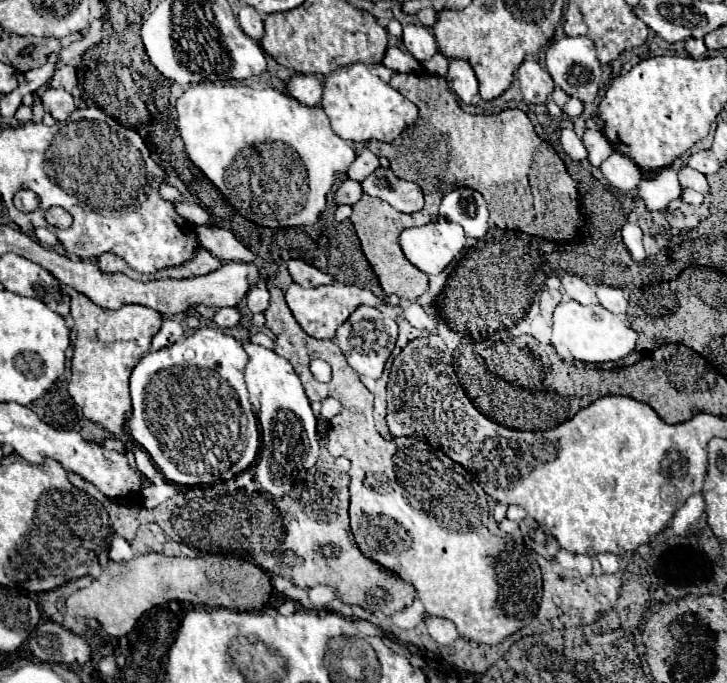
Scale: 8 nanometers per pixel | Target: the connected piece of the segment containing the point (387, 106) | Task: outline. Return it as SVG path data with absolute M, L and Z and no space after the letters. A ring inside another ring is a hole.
M351 64L337 68L325 80L323 88L323 110L331 120L331 128L337 136L353 142L393 142L407 126L417 120L417 106L411 100L405 100L397 90L371 74L365 64Z

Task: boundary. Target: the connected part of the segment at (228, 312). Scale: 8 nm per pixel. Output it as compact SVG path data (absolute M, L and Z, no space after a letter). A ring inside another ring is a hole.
M221 308L217 310L217 314L213 316L213 322L219 328L233 328L241 318L241 312L237 308Z

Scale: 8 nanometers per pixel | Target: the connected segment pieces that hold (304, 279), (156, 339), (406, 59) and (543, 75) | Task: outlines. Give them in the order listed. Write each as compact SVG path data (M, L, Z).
M289 260L287 268L289 268L289 274L291 274L293 282L301 284L303 288L317 288L317 286L333 282L333 278L329 274L305 264L303 260Z
M165 318L161 330L153 336L151 350L161 350L161 348L165 348L165 346L171 346L171 344L175 344L181 336L183 336L181 324L179 324L177 320L173 320L173 318Z
M391 44L389 48L387 48L387 52L385 52L385 58L383 58L383 64L387 66L387 68L393 68L393 70L397 70L397 72L405 72L405 74L409 74L409 72L419 72L421 70L421 64L419 62L415 62L407 52L403 52L399 46L395 46L395 44Z
M525 60L517 68L519 86L523 92L523 98L533 104L545 104L547 96L553 92L553 80L549 72L535 60Z

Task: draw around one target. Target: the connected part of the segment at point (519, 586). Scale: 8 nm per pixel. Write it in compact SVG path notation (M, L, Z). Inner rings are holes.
M269 286L269 292L271 304L263 314L267 318L265 326L277 336L273 350L291 362L309 400L323 400L333 396L343 404L341 414L329 422L331 426L327 432L327 450L333 458L345 456L351 460L349 518L359 550L373 562L409 582L417 590L417 596L423 602L427 614L453 620L459 636L465 640L495 646L503 642L503 638L529 624L541 604L541 576L535 564L535 554L527 548L515 548L511 538L497 538L487 530L487 526L481 522L489 518L487 494L475 480L465 474L459 464L455 464L441 450L435 450L417 438L393 438L389 442L383 440L373 424L373 394L363 386L359 374L347 364L341 348L333 340L309 338L309 334L305 334L293 318L283 292L275 286ZM313 358L321 358L331 364L333 376L327 384L321 384L313 378L309 370L309 362Z

